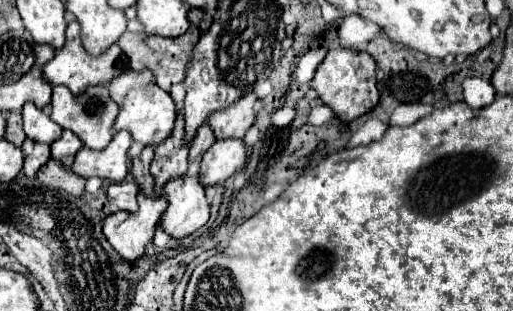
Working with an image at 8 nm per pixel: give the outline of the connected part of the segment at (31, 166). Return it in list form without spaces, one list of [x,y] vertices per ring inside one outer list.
[[[25,139],[25,143],[21,145],[21,151],[23,151],[23,155],[25,155],[23,173],[25,173],[27,177],[35,177],[35,173],[51,159],[49,145],[35,143],[35,141],[31,141],[31,139]]]

